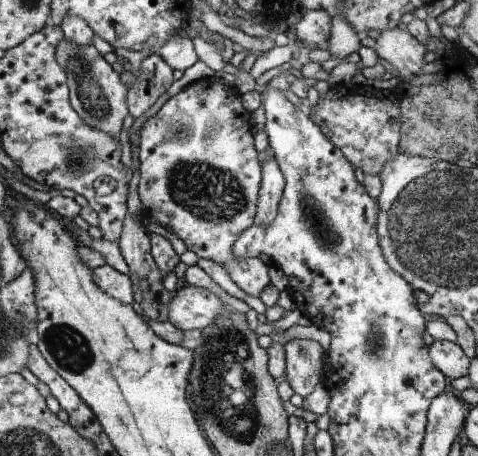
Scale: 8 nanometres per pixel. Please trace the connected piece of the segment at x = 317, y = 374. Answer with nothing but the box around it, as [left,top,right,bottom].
[285,339,326,399]

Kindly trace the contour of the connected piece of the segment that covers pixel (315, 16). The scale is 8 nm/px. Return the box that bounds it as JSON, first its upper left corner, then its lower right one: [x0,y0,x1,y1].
[296,9,332,49]

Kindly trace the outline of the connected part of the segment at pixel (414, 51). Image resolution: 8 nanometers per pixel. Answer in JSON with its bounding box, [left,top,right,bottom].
[374,27,427,80]

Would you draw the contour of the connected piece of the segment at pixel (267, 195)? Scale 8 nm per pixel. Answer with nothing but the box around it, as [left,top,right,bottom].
[255,156,285,227]

